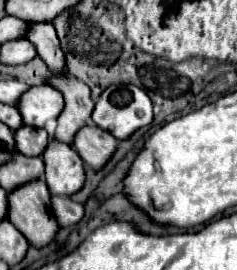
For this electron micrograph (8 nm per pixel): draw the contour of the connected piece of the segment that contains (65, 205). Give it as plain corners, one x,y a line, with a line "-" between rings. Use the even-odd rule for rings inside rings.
52,196
52,214
62,226
74,226
84,218
84,206
70,198

